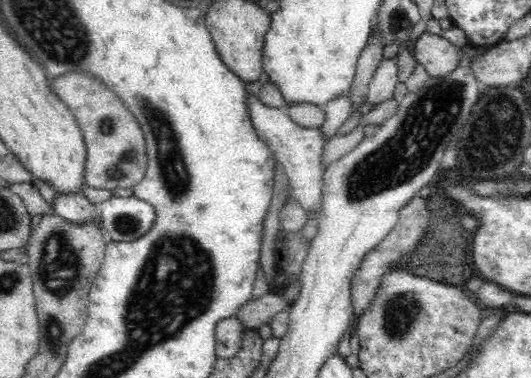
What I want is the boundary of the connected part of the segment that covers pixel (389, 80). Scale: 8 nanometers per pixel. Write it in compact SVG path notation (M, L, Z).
M397 55L391 58L384 58L379 66L379 69L372 76L368 93L367 101L376 105L382 101L392 99L394 87L398 82L398 58Z

